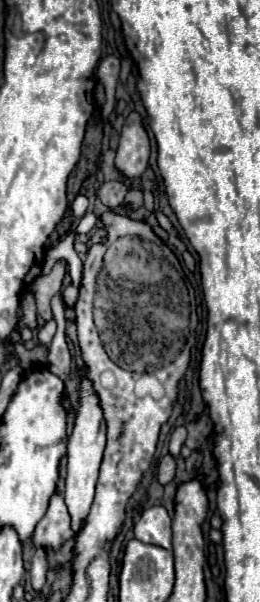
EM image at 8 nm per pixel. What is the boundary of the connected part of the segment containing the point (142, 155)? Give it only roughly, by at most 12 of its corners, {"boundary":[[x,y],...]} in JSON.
{"boundary":[[140,113],[122,127],[116,167],[128,179],[144,173],[150,137]]}

